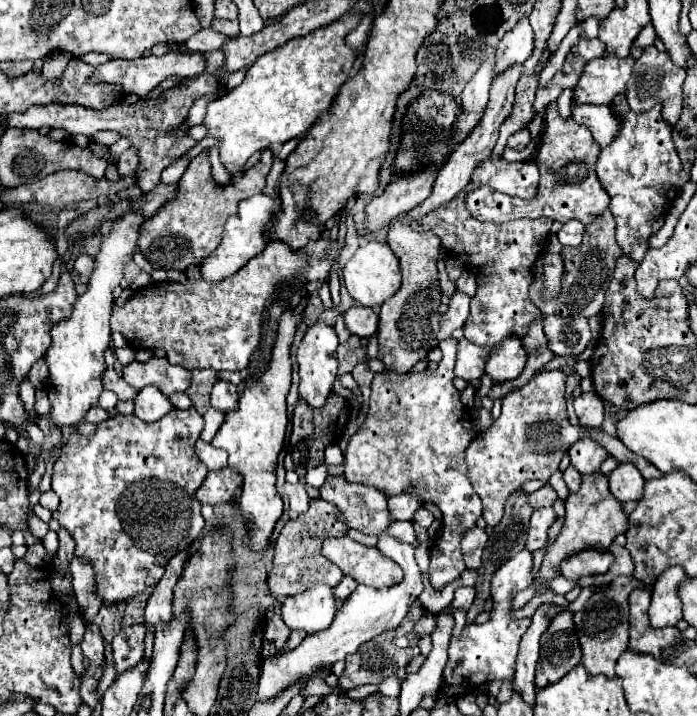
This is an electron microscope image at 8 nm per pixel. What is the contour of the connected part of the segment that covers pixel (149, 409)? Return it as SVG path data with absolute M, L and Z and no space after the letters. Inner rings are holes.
M145 386L143 390L139 390L133 404L135 404L135 416L141 418L143 422L157 422L159 418L163 418L173 410L169 398L161 394L155 386Z

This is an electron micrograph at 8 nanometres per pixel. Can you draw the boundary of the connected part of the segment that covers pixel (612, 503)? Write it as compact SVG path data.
M591 474L591 476L583 476L583 484L581 490L575 494L569 494L567 502L565 502L565 524L561 534L557 536L555 544L549 546L541 570L539 570L539 578L535 582L541 580L551 580L555 576L559 576L559 564L563 558L577 554L581 550L589 550L595 544L601 548L609 548L609 544L615 540L617 534L625 534L625 530L629 528L629 518L623 512L623 504L617 502L617 498L613 498L613 494L609 494L609 484L607 484L607 476L603 474Z

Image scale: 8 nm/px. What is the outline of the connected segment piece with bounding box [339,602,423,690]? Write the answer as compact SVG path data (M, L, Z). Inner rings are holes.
M415 602L415 604L411 605L408 615L401 622L401 626L397 626L397 630L379 634L379 636L373 638L371 642L363 644L355 656L345 658L345 670L343 670L343 674L339 676L339 686L345 688L345 690L349 690L349 688L363 686L363 684L379 684L379 682L383 682L387 676L397 676L397 678L403 682L405 676L407 676L407 672L405 672L407 662L409 662L413 656L419 656L419 654L421 654L421 650L419 650L419 646L417 646L419 636L415 634L413 628L421 616L422 610L422 604ZM369 648L373 648L373 656L367 656Z

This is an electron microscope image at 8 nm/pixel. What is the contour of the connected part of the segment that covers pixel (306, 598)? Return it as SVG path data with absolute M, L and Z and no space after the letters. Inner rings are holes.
M315 584L307 592L291 596L283 602L281 614L289 630L305 630L307 634L325 630L335 618L337 606L329 586Z

